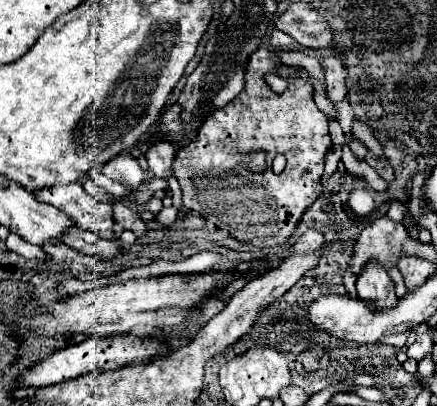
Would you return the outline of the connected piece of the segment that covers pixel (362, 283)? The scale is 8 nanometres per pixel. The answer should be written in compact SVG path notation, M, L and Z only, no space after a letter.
M369 260L363 266L357 278L357 294L359 298L371 300L377 306L393 306L397 300L395 282L389 278L387 270L377 260Z

